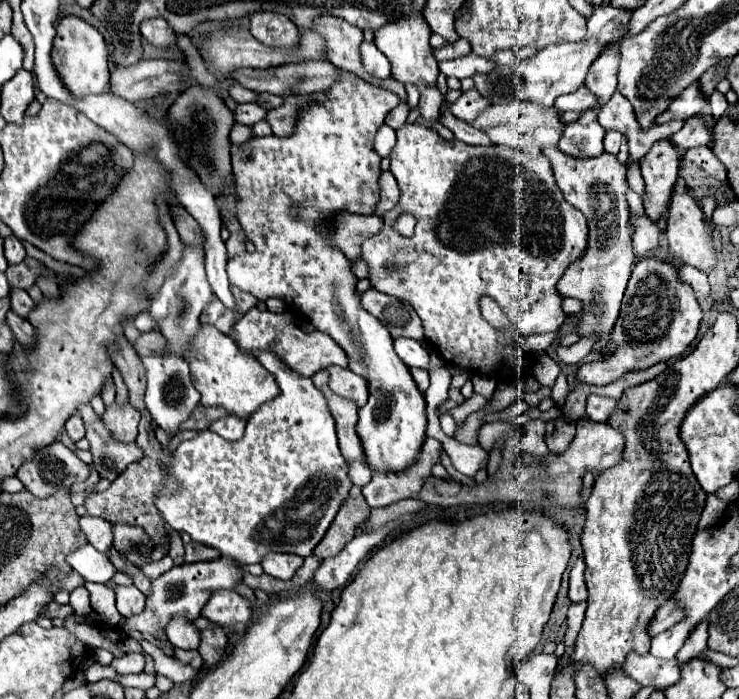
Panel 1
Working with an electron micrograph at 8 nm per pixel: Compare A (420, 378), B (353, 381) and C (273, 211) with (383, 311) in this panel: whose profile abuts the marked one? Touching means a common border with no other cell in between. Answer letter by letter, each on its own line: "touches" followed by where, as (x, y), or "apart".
A: apart
B: apart
C: touches (375, 317)

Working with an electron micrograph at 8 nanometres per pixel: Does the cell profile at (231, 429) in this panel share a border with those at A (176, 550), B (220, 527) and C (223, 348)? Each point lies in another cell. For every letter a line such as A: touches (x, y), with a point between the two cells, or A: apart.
A: apart
B: touches (225, 438)
C: touches (237, 416)

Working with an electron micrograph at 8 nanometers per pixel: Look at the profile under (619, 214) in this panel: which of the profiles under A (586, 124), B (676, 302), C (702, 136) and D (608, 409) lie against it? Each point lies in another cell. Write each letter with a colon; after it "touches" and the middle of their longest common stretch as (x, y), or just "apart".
A: touches (578, 156)
B: touches (619, 310)
C: apart
D: apart

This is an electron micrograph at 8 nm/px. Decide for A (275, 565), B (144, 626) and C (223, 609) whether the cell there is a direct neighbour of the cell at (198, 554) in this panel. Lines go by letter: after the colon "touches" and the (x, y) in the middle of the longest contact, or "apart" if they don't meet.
A: apart
B: touches (201, 560)
C: apart

